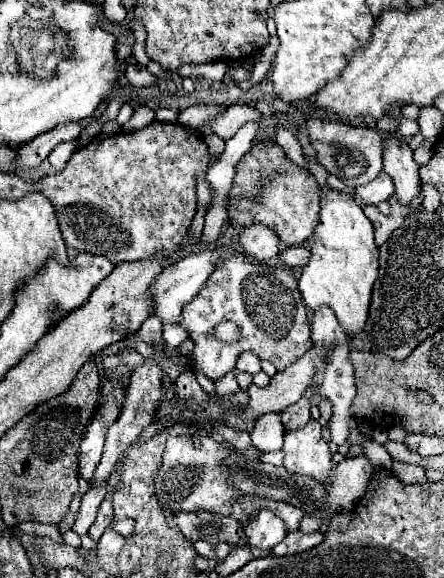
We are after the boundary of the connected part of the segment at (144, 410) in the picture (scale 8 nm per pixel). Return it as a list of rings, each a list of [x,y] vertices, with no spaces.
[[[146,360],[144,366],[136,368],[136,372],[130,376],[130,386],[128,386],[128,392],[126,392],[126,402],[124,402],[124,408],[118,416],[118,420],[110,426],[108,434],[106,434],[106,444],[104,444],[104,454],[102,454],[102,460],[90,480],[90,484],[94,482],[102,482],[102,480],[108,480],[108,476],[112,474],[114,470],[114,462],[120,458],[120,454],[126,450],[128,444],[136,442],[136,438],[140,436],[140,432],[154,420],[154,406],[158,406],[158,402],[162,402],[162,376],[164,376],[164,370],[162,366],[158,364],[158,360]]]

